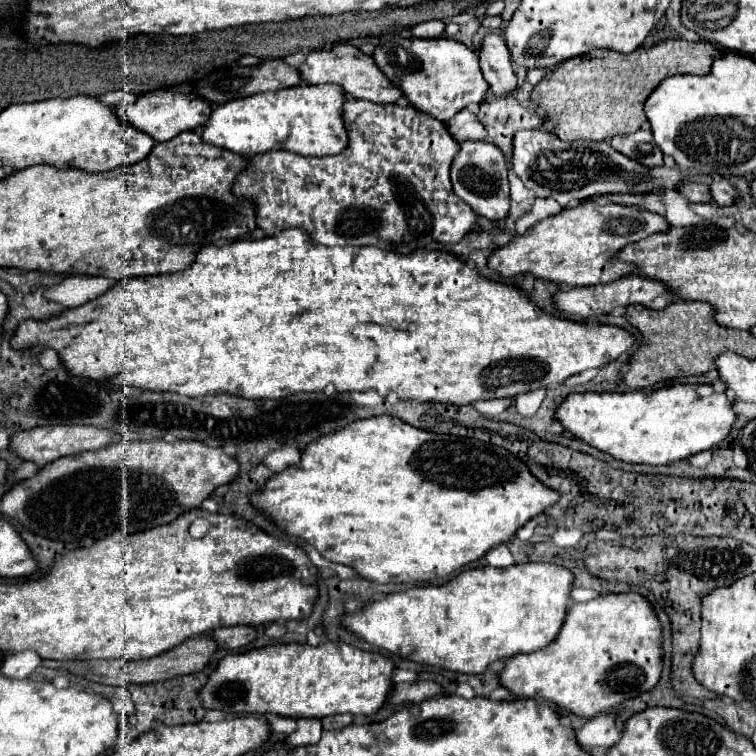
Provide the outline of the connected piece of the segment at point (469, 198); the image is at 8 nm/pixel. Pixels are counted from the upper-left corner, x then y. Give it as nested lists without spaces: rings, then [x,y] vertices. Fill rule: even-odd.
[[[483,140],[477,142],[463,142],[459,154],[453,160],[451,166],[451,182],[453,192],[467,202],[479,216],[489,220],[503,220],[509,212],[509,180],[507,180],[509,168],[503,152]]]

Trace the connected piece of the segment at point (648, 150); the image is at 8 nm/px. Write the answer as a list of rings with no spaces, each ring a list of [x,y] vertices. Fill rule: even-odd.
[[[641,128],[629,136],[615,136],[611,140],[611,146],[631,160],[645,164],[645,168],[657,168],[663,164],[663,152],[657,148],[651,130]]]

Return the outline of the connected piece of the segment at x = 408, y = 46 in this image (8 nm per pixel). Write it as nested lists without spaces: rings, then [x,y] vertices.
[[[395,36],[375,46],[371,58],[377,68],[401,88],[413,108],[419,108],[419,112],[425,112],[441,122],[447,122],[469,104],[483,102],[489,90],[489,84],[479,68],[477,50],[447,36],[425,40]]]

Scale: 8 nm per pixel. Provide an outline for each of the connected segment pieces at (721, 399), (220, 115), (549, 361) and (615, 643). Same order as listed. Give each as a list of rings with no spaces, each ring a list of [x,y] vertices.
[[[673,384],[649,394],[645,394],[645,390],[625,394],[569,394],[555,408],[555,422],[559,422],[569,436],[611,454],[615,460],[655,466],[671,464],[717,446],[729,436],[735,412],[727,396],[713,392],[709,384]]]
[[[297,84],[277,92],[261,92],[215,106],[209,124],[203,124],[199,136],[207,144],[245,158],[269,150],[287,150],[301,156],[339,154],[347,146],[343,102],[345,96],[337,84]]]
[[[301,228],[281,230],[275,236],[261,240],[235,240],[221,248],[209,246],[201,248],[197,260],[185,272],[173,272],[169,276],[143,276],[143,278],[125,278],[119,280],[109,292],[101,294],[95,300],[71,310],[63,310],[61,314],[49,320],[23,320],[15,334],[11,336],[11,348],[23,350],[27,346],[53,348],[63,366],[71,376],[91,378],[91,380],[109,380],[119,386],[135,386],[151,392],[173,392],[189,398],[199,398],[205,394],[225,392],[237,394],[243,398],[283,398],[295,392],[315,392],[323,390],[327,384],[333,384],[337,392],[365,392],[377,390],[381,396],[389,396],[395,392],[401,400],[417,400],[417,402],[451,402],[451,404],[471,404],[477,400],[489,398],[515,398],[517,394],[547,388],[551,384],[561,384],[569,376],[579,374],[589,368],[603,368],[607,362],[617,360],[623,352],[633,346],[633,336],[617,326],[593,324],[585,326],[581,322],[573,322],[567,318],[555,318],[543,314],[537,306],[531,304],[527,294],[521,294],[515,286],[505,286],[501,282],[493,282],[481,278],[475,268],[469,268],[461,259],[450,252],[438,250],[417,250],[411,254],[397,254],[395,250],[381,250],[377,246],[365,248],[341,248],[341,246],[321,246],[311,244],[307,234]]]
[[[635,592],[601,594],[589,602],[573,602],[569,606],[565,624],[549,648],[541,648],[541,652],[531,652],[529,656],[511,656],[505,660],[505,668],[499,672],[499,684],[515,698],[553,702],[575,716],[593,718],[623,700],[651,690],[661,676],[661,656],[661,624],[653,606]]]

